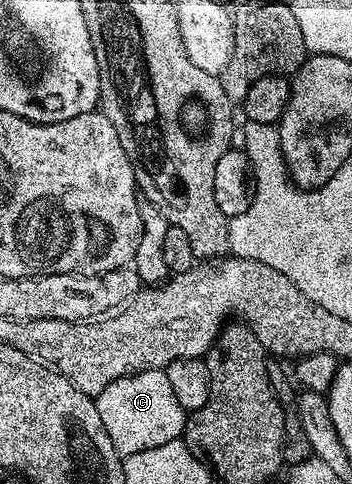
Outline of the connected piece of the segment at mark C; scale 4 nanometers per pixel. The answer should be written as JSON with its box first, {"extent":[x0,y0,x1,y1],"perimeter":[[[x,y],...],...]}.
{"extent":[94,370,188,459],"perimeter":[[[145,370],[112,380],[104,392],[96,395],[94,403],[112,448],[123,459],[136,452],[148,452],[148,448],[160,448],[160,444],[177,442],[185,435],[188,414],[176,400],[165,370]]]}

